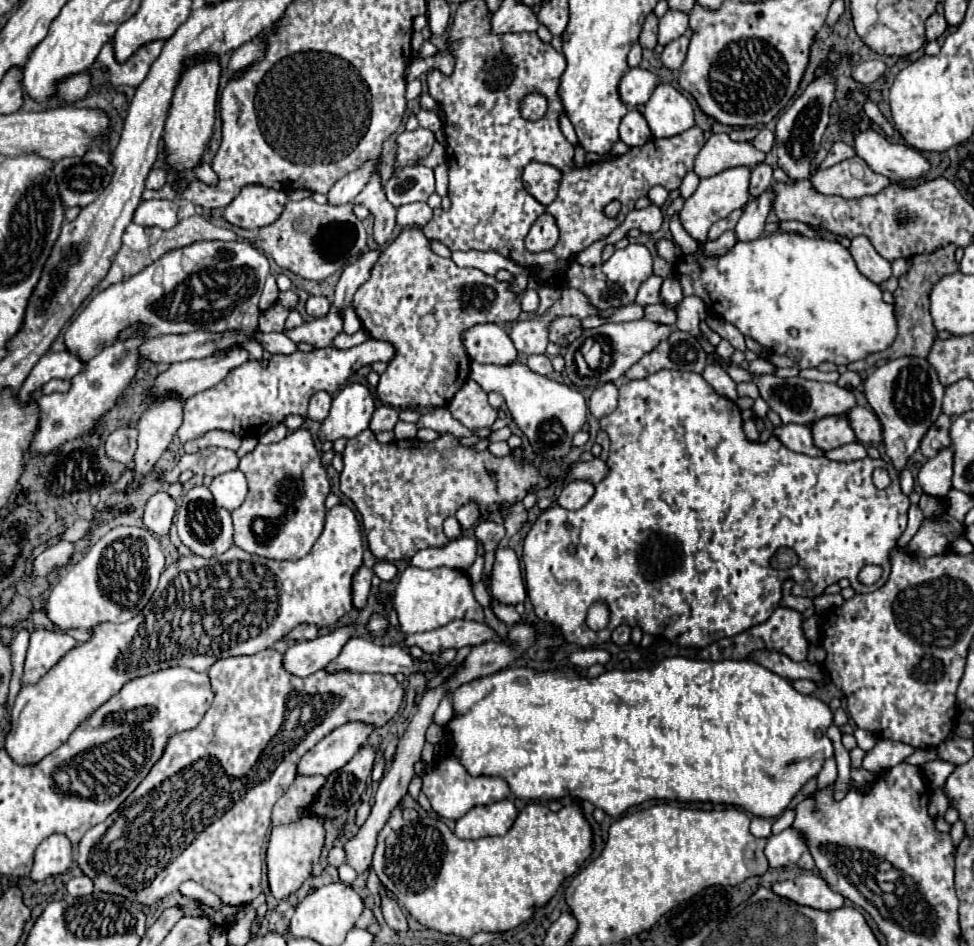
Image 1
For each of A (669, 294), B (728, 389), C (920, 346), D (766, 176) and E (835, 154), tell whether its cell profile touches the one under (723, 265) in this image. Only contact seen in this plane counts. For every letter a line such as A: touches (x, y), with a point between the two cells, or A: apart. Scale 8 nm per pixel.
A: touches (680, 283)
B: apart
C: touches (889, 345)
D: apart
E: apart

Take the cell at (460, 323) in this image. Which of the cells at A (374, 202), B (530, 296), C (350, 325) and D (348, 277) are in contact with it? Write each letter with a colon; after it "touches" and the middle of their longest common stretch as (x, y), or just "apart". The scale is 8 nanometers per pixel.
A: touches (388, 242)
B: touches (520, 302)
C: touches (357, 315)
D: touches (367, 279)

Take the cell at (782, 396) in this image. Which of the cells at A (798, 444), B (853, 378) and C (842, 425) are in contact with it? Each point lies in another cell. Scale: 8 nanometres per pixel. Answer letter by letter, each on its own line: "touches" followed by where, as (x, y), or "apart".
A: touches (797, 423)
B: touches (843, 387)
C: touches (827, 416)

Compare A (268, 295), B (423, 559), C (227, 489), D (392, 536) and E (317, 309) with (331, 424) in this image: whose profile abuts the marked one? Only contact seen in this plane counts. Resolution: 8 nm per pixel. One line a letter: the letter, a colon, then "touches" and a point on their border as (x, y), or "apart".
A: apart
B: apart
C: apart
D: touches (358, 433)
E: apart

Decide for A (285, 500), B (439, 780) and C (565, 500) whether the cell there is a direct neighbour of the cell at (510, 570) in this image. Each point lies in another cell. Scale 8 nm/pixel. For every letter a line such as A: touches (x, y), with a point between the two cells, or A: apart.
A: apart
B: apart
C: apart

